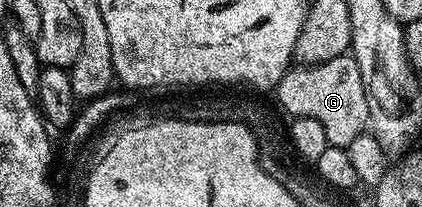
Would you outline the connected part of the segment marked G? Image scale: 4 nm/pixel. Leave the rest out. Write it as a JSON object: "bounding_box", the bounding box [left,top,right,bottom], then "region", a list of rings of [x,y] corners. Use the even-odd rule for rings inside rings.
{"bounding_box":[274,54,369,148],"region":[[[351,54],[339,55],[330,61],[293,65],[275,87],[274,95],[280,98],[280,103],[289,111],[292,117],[314,117],[326,129],[329,147],[348,148],[354,137],[365,134],[369,130],[368,106],[366,105],[366,89],[362,85],[362,73],[358,73],[358,65]]]}

